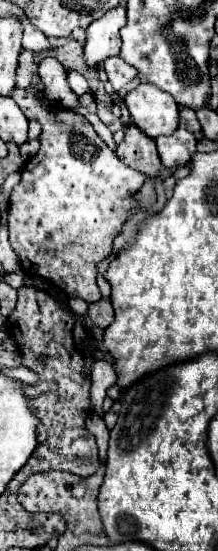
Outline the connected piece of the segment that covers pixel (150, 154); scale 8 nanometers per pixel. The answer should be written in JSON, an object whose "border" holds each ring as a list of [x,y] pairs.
{"border":[[[137,125],[125,127],[125,137],[117,145],[117,157],[129,167],[145,173],[147,177],[157,177],[163,169],[161,159],[157,155],[155,141],[147,137]]]}

